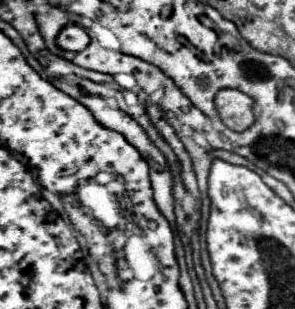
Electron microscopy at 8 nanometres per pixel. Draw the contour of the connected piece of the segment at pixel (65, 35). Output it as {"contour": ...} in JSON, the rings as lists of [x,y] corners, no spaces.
{"contour":[[[67,26],[61,30],[59,38],[57,38],[57,44],[63,48],[63,50],[71,50],[71,52],[79,52],[79,50],[85,50],[89,46],[91,38],[87,36],[87,32],[81,28],[81,26]]]}

